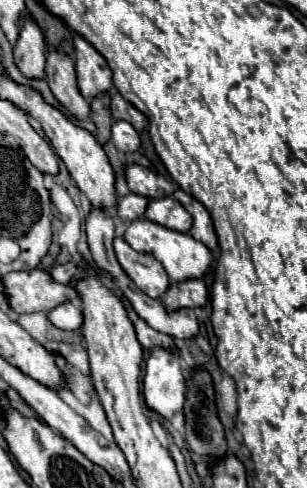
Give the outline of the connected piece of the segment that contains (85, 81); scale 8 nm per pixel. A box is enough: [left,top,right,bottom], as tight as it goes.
[74,33,112,99]

